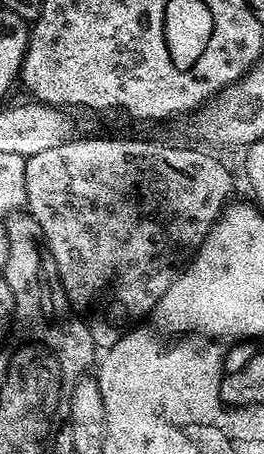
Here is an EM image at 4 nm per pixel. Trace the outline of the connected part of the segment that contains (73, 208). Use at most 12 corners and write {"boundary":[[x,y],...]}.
{"boundary":[[151,139],[26,156],[99,349],[150,315],[235,187]]}

